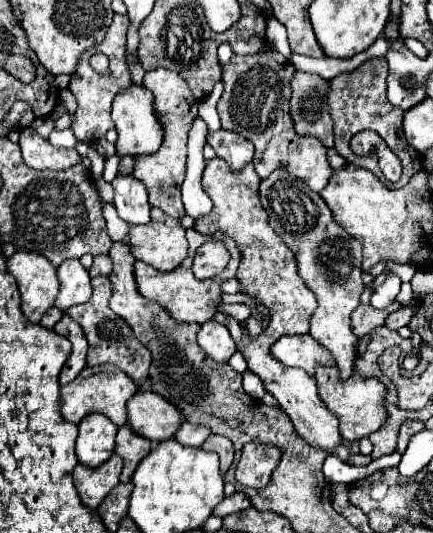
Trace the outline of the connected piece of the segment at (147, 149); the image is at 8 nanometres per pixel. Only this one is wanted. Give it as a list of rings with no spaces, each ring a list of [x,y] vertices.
[[[130,85],[124,93],[116,95],[116,101],[112,103],[112,121],[116,123],[118,141],[116,141],[116,153],[118,155],[152,155],[156,149],[160,149],[164,133],[162,125],[154,111],[152,93],[148,93],[142,85]]]

